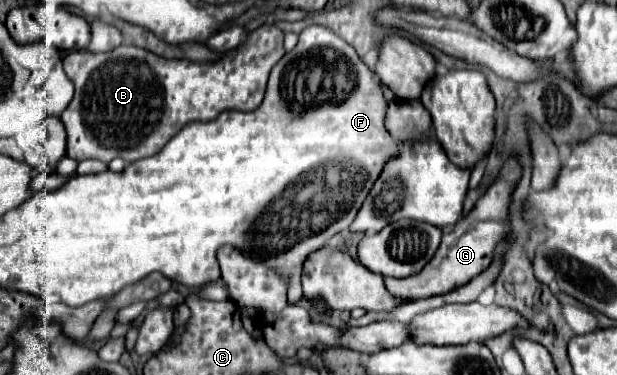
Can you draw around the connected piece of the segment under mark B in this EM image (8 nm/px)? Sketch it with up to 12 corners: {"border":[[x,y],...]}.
{"border":[[275,24],[213,64],[71,52],[67,156],[135,162],[261,104]]}

